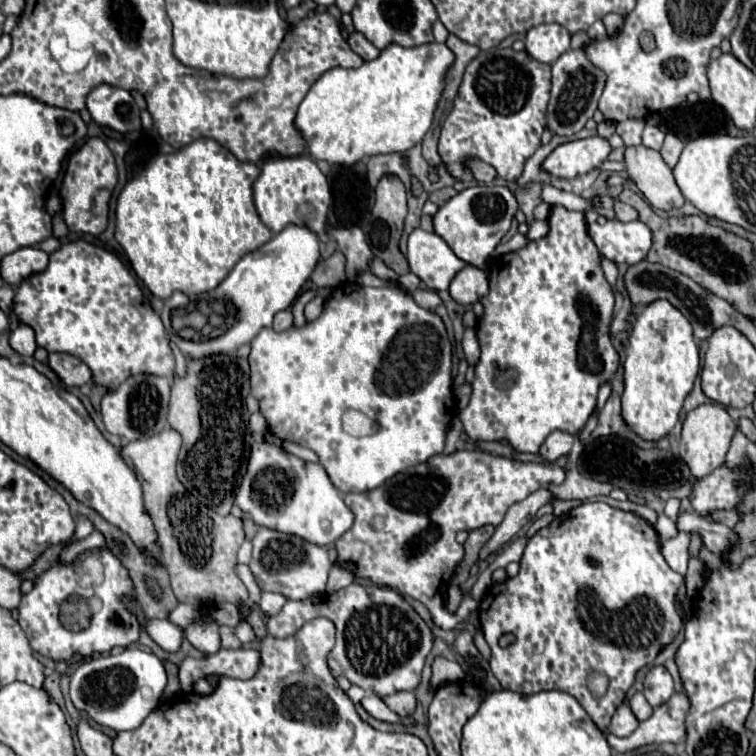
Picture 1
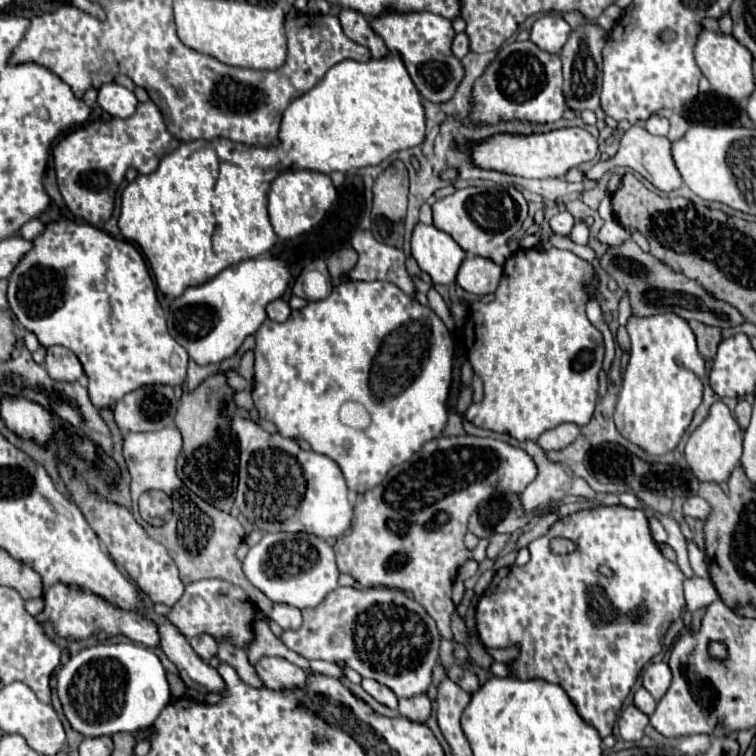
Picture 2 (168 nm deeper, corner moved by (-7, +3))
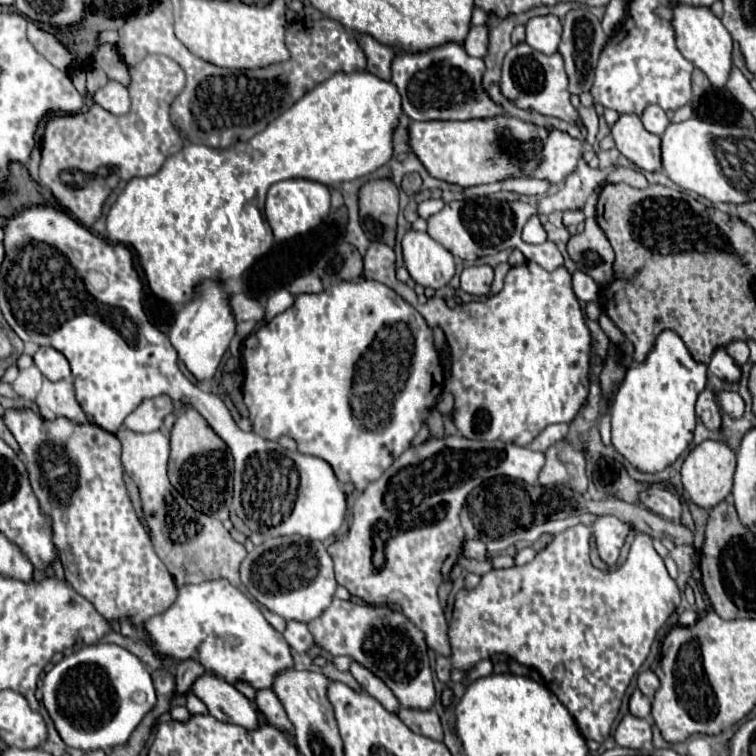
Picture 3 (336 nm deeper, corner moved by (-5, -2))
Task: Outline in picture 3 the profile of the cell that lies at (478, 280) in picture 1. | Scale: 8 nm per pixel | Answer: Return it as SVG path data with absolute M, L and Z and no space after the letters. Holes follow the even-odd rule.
M469 265L461 273L461 289L469 295L489 295L493 283L493 269L489 265Z

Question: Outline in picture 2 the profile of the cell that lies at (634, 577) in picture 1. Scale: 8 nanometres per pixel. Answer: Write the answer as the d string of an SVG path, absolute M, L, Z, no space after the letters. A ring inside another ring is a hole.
M599 506L599 508L591 508L591 510L579 510L579 512L573 512L565 518L559 518L545 536L533 540L529 544L529 552L531 552L531 560L525 564L525 566L507 566L507 568L501 568L495 572L493 576L493 582L489 584L489 588L483 592L477 608L475 608L475 626L477 626L477 632L479 632L479 638L481 642L487 646L487 648L507 648L507 646L519 646L519 658L515 660L515 676L521 678L521 680L531 680L531 678L541 678L541 680L547 680L547 682L553 682L553 684L559 684L563 686L563 690L567 692L567 696L571 698L571 702L575 704L579 716L591 724L601 738L609 736L611 730L613 730L613 724L615 724L615 718L617 718L617 712L621 710L623 706L623 700L627 698L627 694L631 692L631 686L635 684L637 680L637 674L641 672L641 668L661 652L661 646L663 646L663 636L669 628L671 622L675 622L681 612L683 612L683 606L685 606L685 598L683 598L683 572L679 570L679 566L675 562L669 562L659 546L655 544L655 540L651 538L649 534L649 522L647 522L647 516L641 512L641 510L631 510L631 508L625 508L625 506ZM551 538L567 538L567 540L573 540L577 550L575 552L569 552L565 556L555 556L549 552L549 540ZM605 564L609 566L615 576L613 578L605 578L603 574L597 572L597 568Z

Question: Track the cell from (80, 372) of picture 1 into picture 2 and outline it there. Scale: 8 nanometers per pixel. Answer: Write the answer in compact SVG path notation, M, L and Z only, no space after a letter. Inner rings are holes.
M63 346L47 348L45 368L47 368L47 374L59 382L75 382L83 376L81 362L77 360L77 356L71 350L67 350Z

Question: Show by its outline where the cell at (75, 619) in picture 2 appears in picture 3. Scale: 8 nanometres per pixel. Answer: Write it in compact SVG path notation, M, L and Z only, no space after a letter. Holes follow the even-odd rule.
M227 579L205 581L199 585L185 585L179 589L177 601L165 613L155 615L143 623L143 631L151 641L151 649L163 657L171 657L173 661L199 659L207 671L213 671L215 675L223 677L229 683L245 679L255 689L263 689L271 687L279 671L293 667L293 659L289 653L289 645L285 643L285 637L267 623L265 615L261 615L259 605L261 603L255 597L241 593Z

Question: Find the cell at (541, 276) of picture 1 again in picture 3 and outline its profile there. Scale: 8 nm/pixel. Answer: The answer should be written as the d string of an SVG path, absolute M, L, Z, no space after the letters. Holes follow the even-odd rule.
M371 243L363 257L363 277L395 289L407 303L411 303L429 323L439 325L445 331L447 343L453 353L451 379L447 391L455 397L455 419L453 423L467 439L483 441L505 441L515 445L529 445L547 425L571 423L589 395L589 357L591 357L591 333L585 323L579 301L571 289L571 273L567 267L545 271L537 263L525 261L523 265L511 267L503 291L485 301L471 301L457 307L447 307L439 297L431 297L425 305L417 301L413 289L401 283L395 275L395 251L385 243Z

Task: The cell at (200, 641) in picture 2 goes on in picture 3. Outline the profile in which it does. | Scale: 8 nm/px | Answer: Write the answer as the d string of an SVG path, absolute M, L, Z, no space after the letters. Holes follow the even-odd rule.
M187 659L187 661L181 661L177 665L177 675L175 675L175 681L177 681L177 691L179 693L189 693L191 689L191 683L201 677L205 673L205 667L201 665L199 659Z

